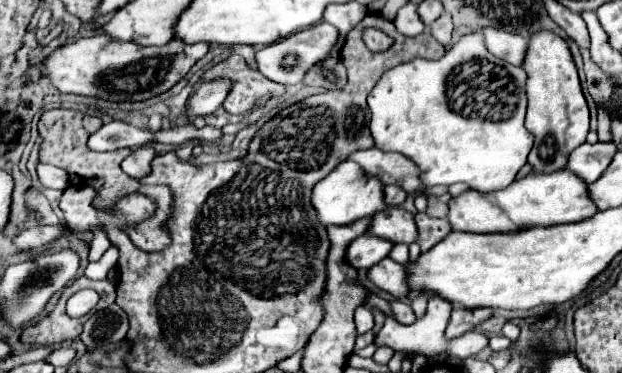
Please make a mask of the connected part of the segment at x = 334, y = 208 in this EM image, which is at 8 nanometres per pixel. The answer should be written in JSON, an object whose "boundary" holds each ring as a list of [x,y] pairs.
{"boundary":[[[345,160],[333,172],[329,172],[319,184],[315,184],[311,204],[319,216],[319,222],[329,228],[329,226],[347,226],[353,224],[361,218],[369,218],[375,212],[381,212],[385,208],[383,202],[383,184],[377,178],[365,178],[359,172],[359,166],[351,160]]]}

